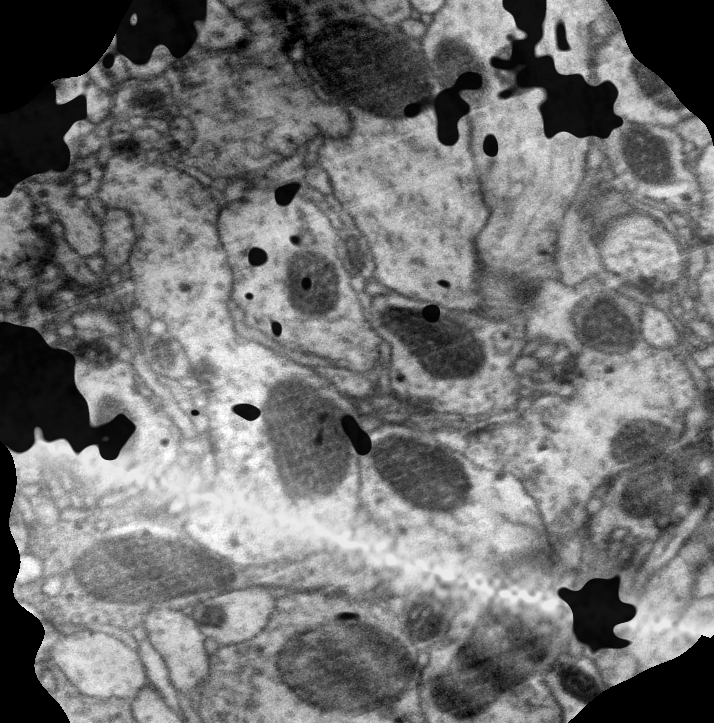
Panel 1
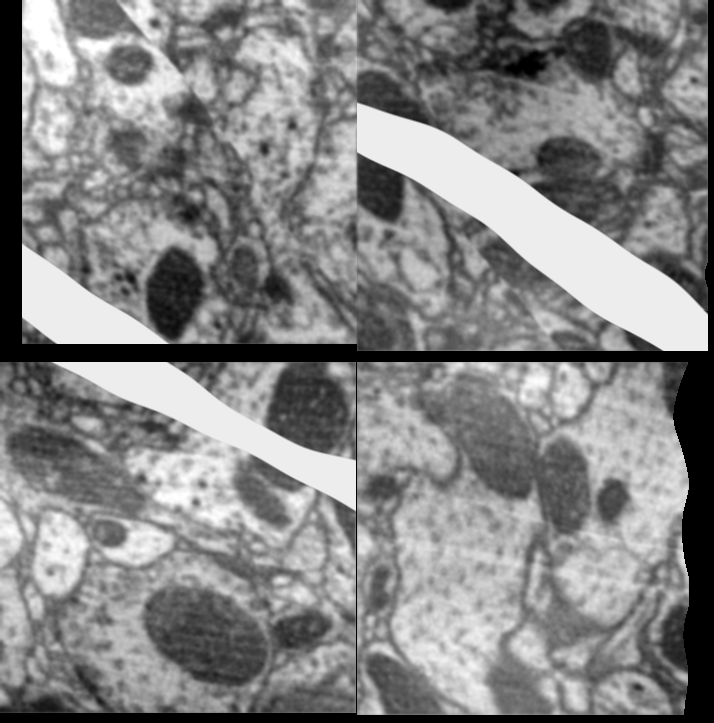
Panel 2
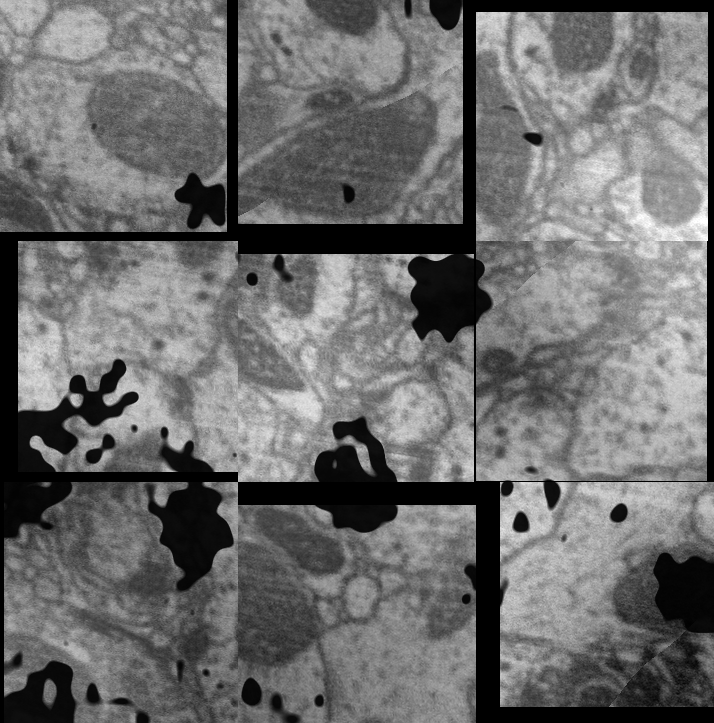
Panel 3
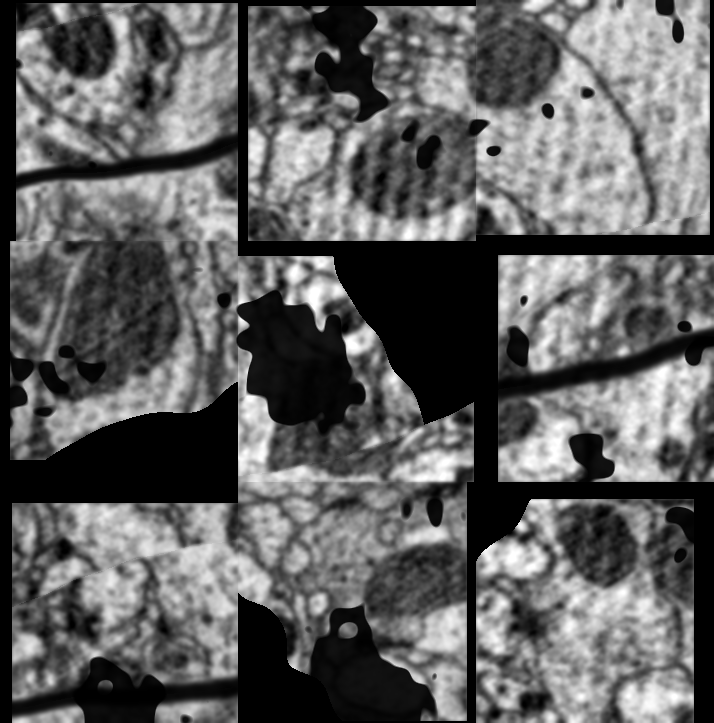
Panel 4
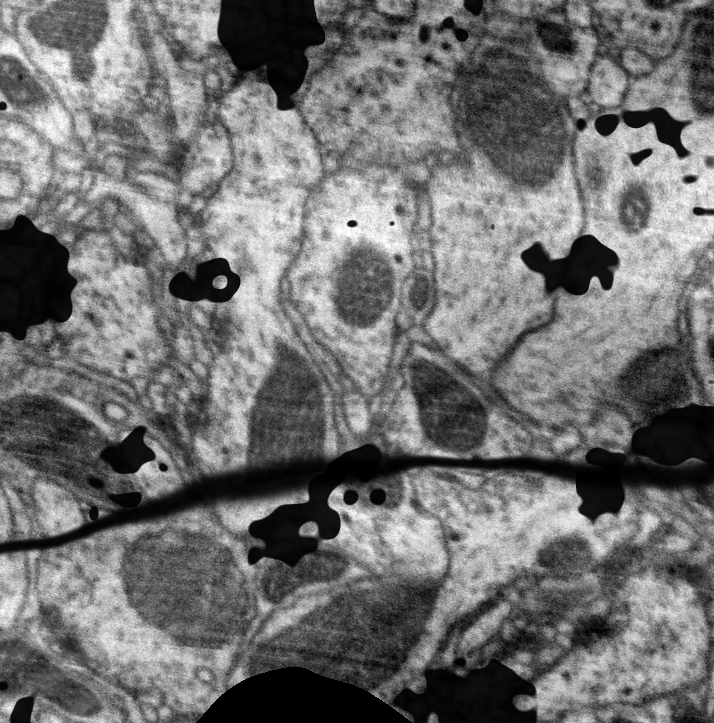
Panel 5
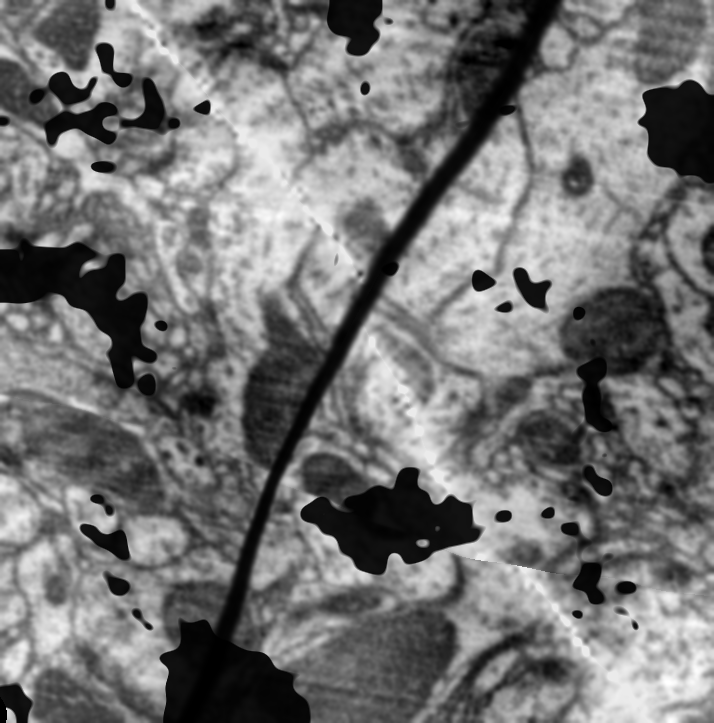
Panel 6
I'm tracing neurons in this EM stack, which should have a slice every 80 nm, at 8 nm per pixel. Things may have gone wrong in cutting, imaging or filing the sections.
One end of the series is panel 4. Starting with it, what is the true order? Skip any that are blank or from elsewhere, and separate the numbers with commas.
4, 3, 6, 5, 1, 2

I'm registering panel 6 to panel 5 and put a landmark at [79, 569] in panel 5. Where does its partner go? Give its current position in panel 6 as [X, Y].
[122, 610]

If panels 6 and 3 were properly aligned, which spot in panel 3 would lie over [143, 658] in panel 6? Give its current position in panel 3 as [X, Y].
[72, 152]

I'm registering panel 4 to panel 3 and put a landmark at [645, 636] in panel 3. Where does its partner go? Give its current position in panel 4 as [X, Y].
[366, 480]

